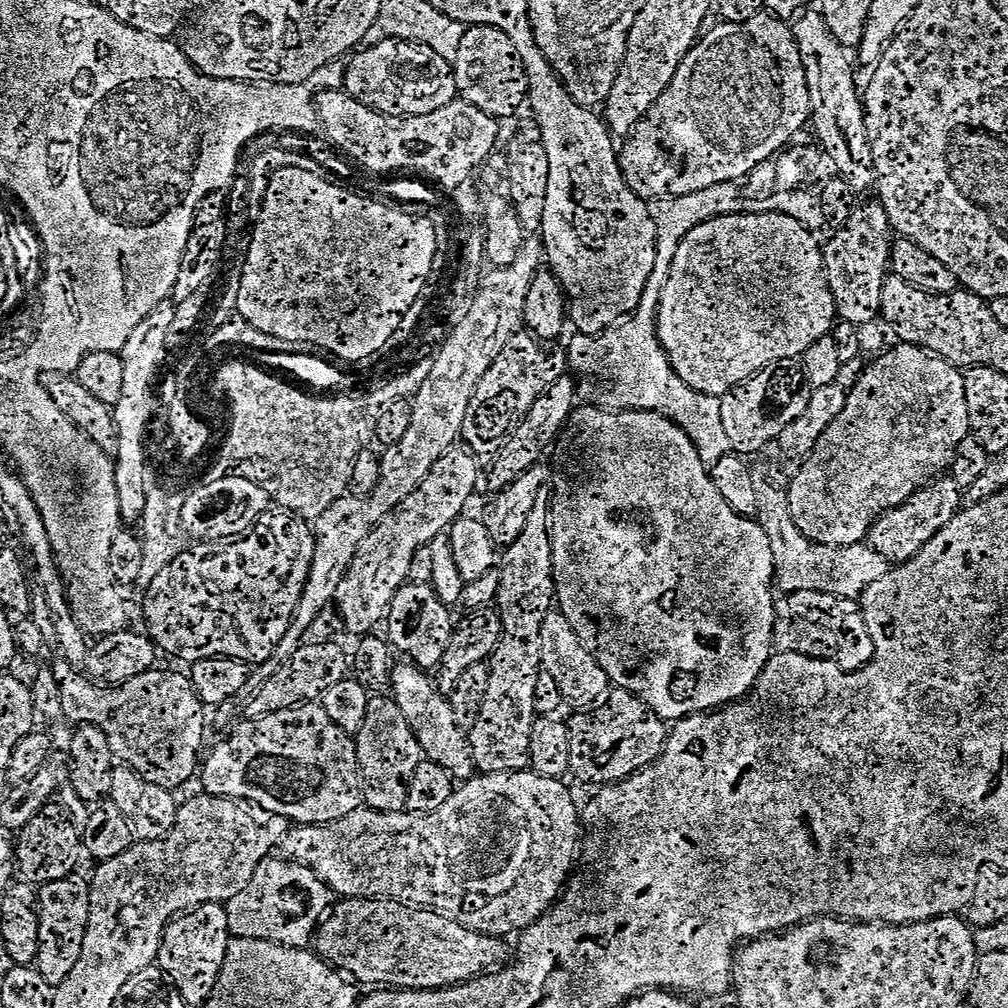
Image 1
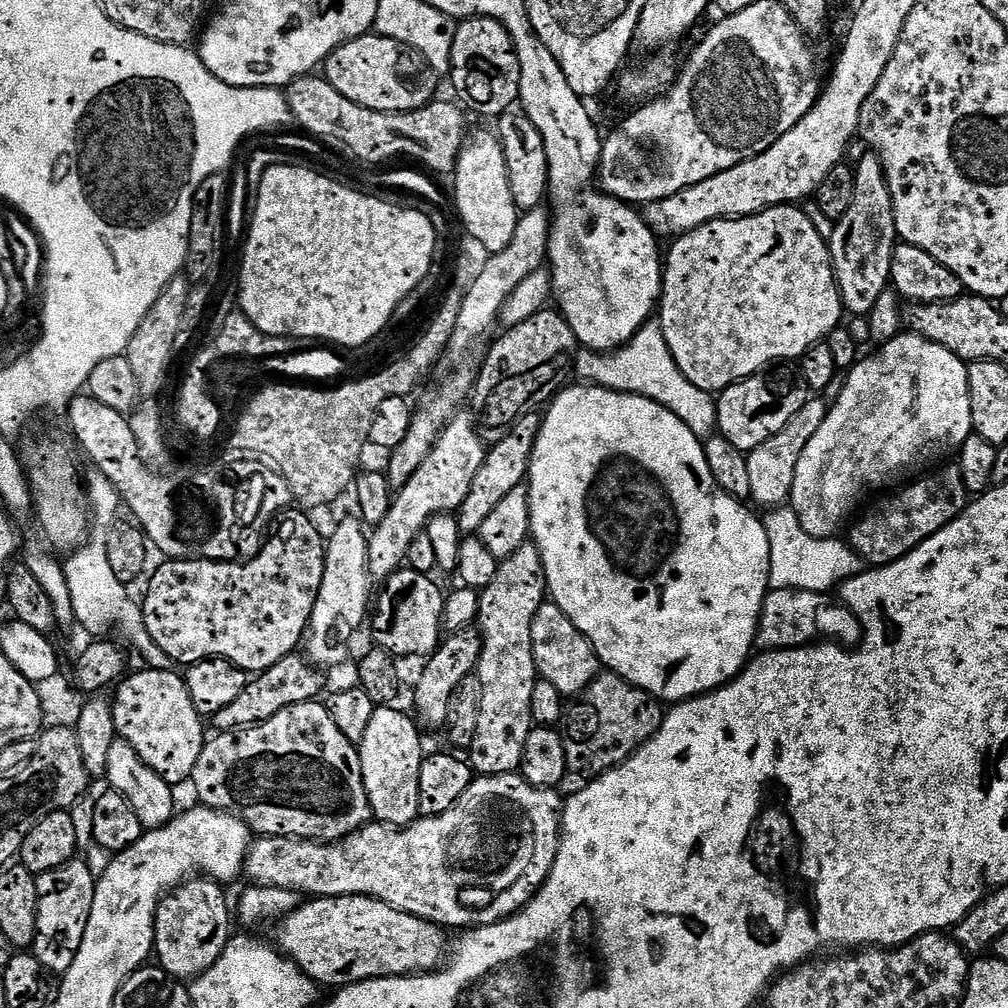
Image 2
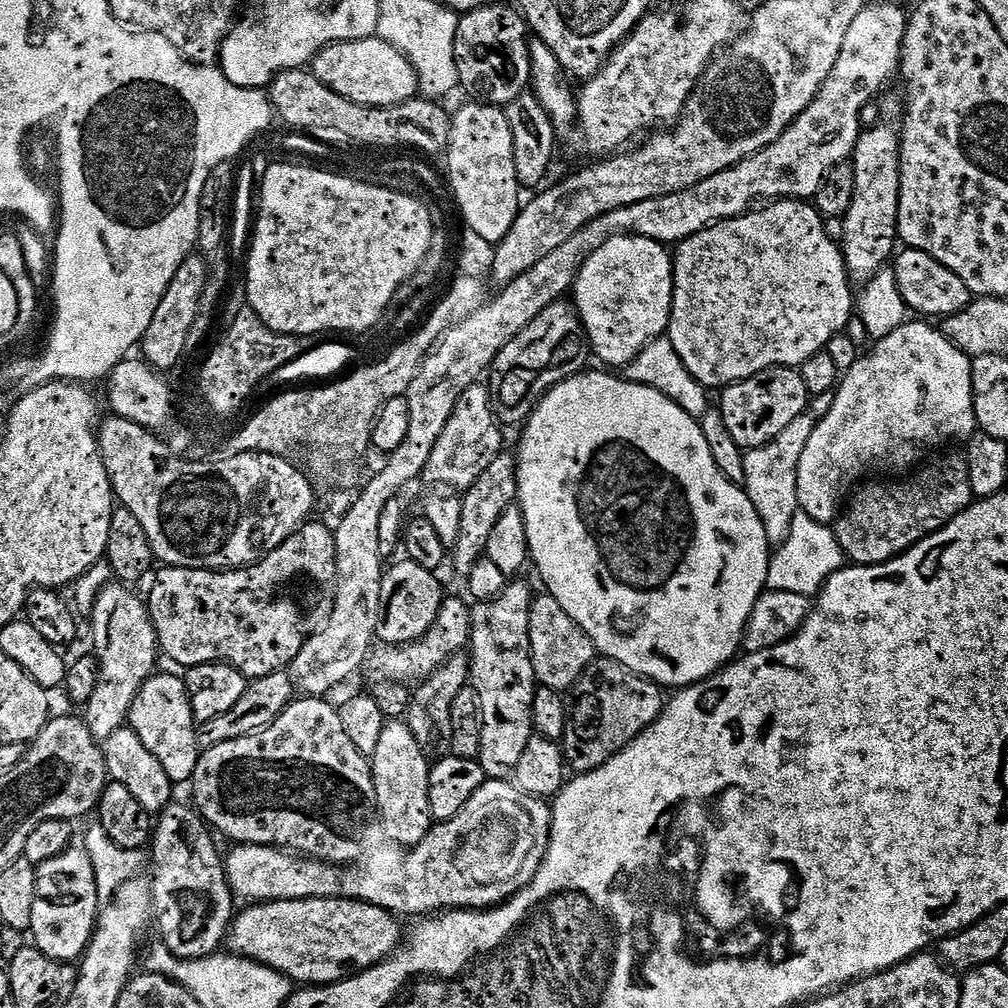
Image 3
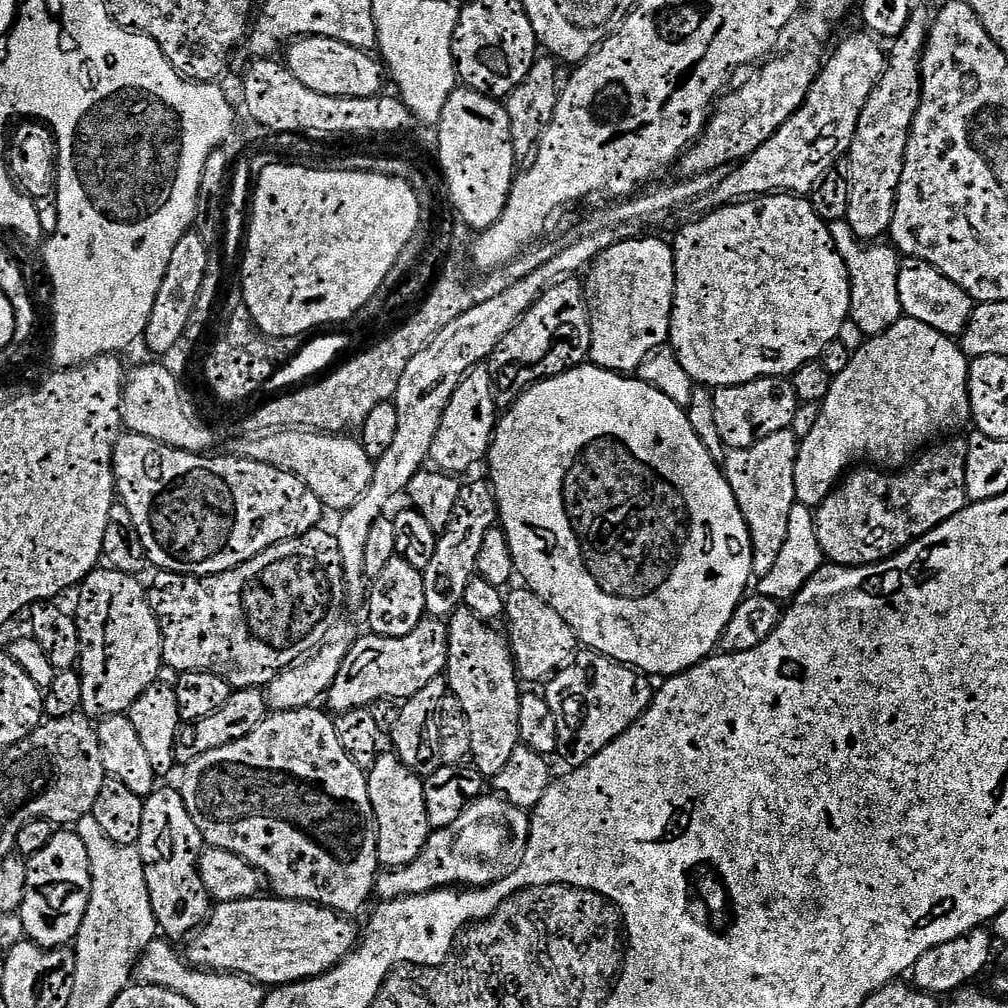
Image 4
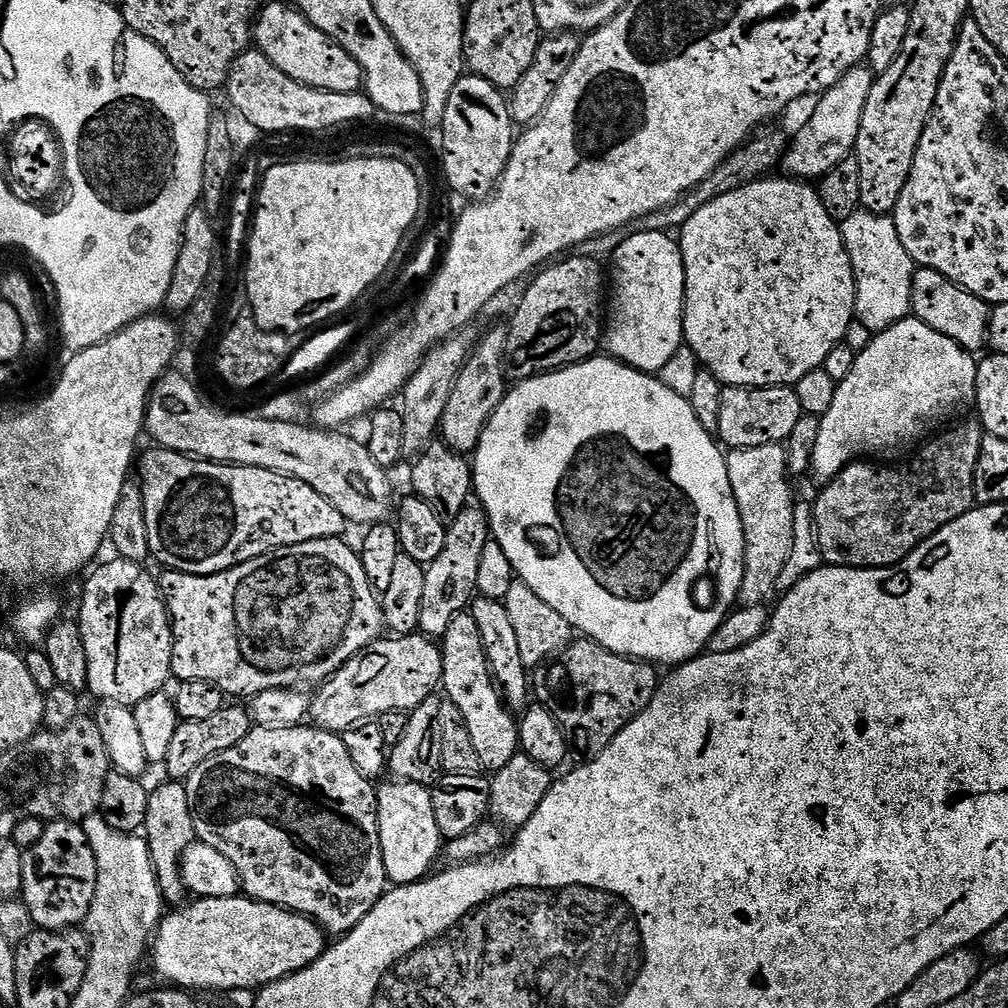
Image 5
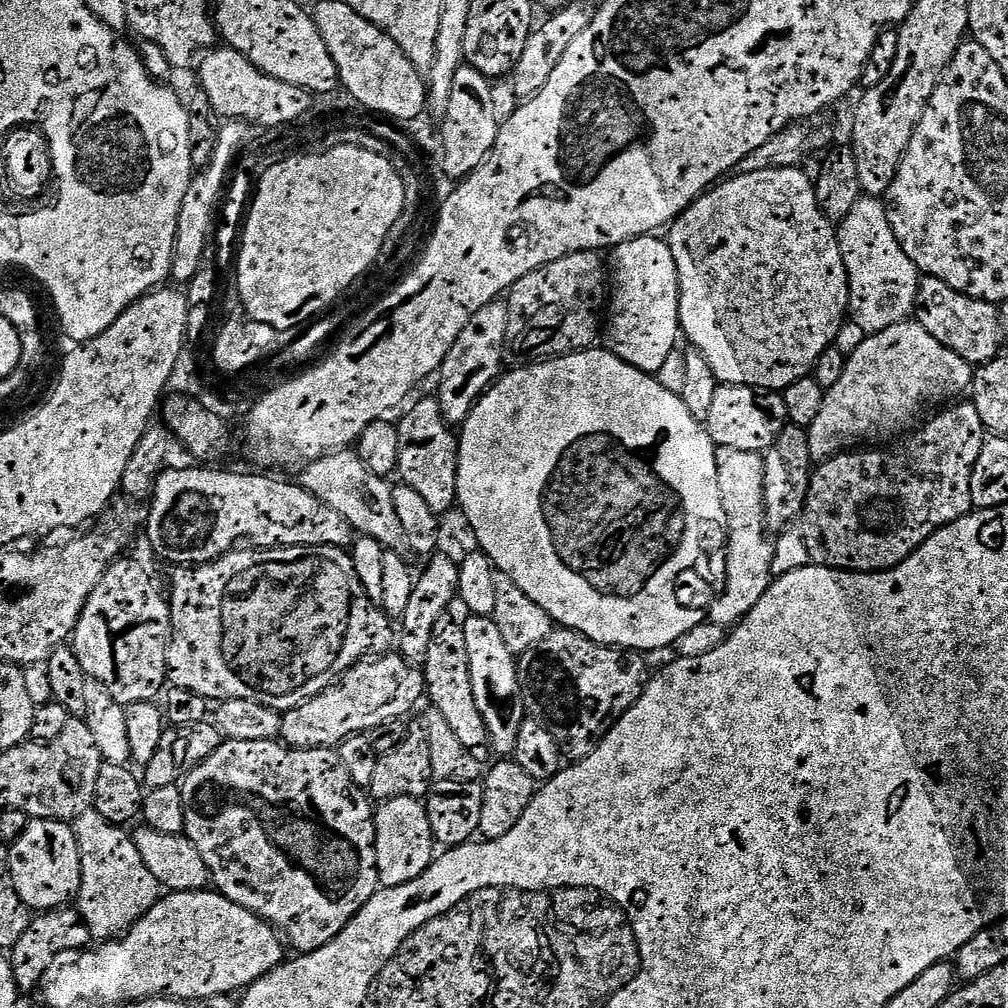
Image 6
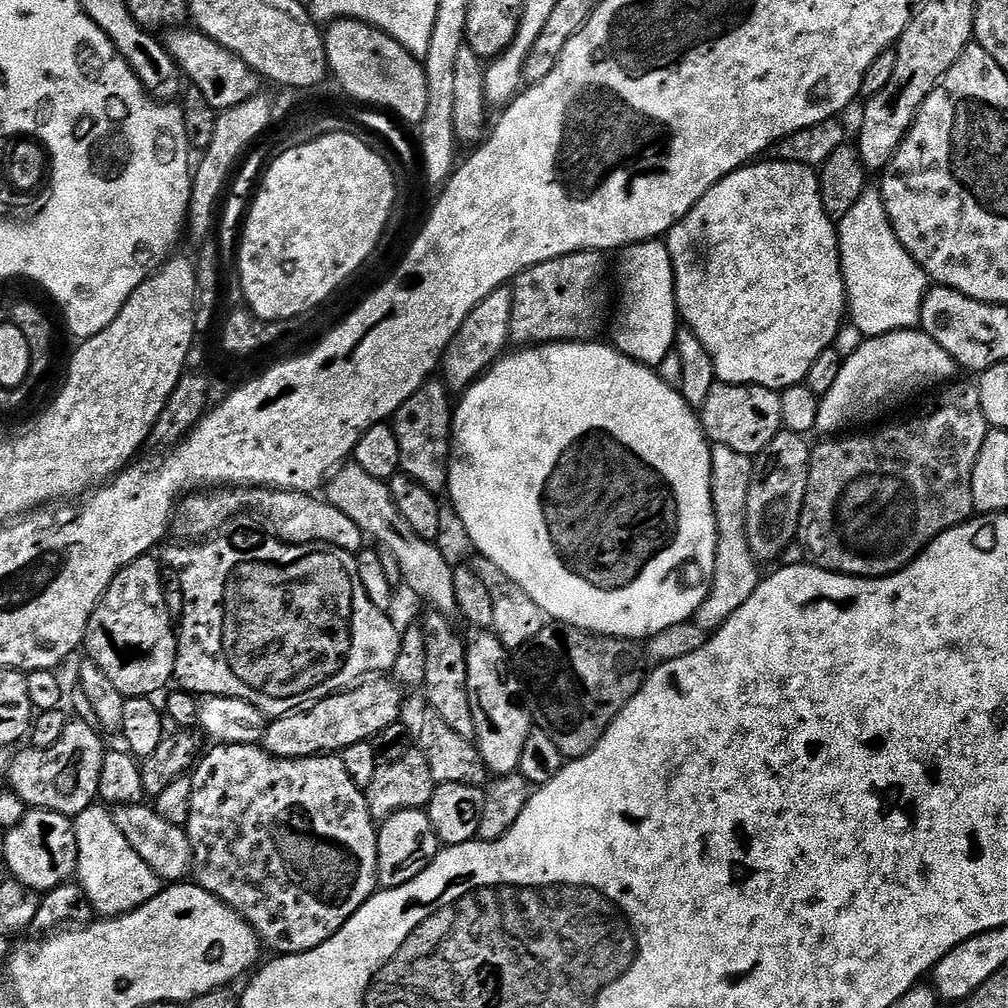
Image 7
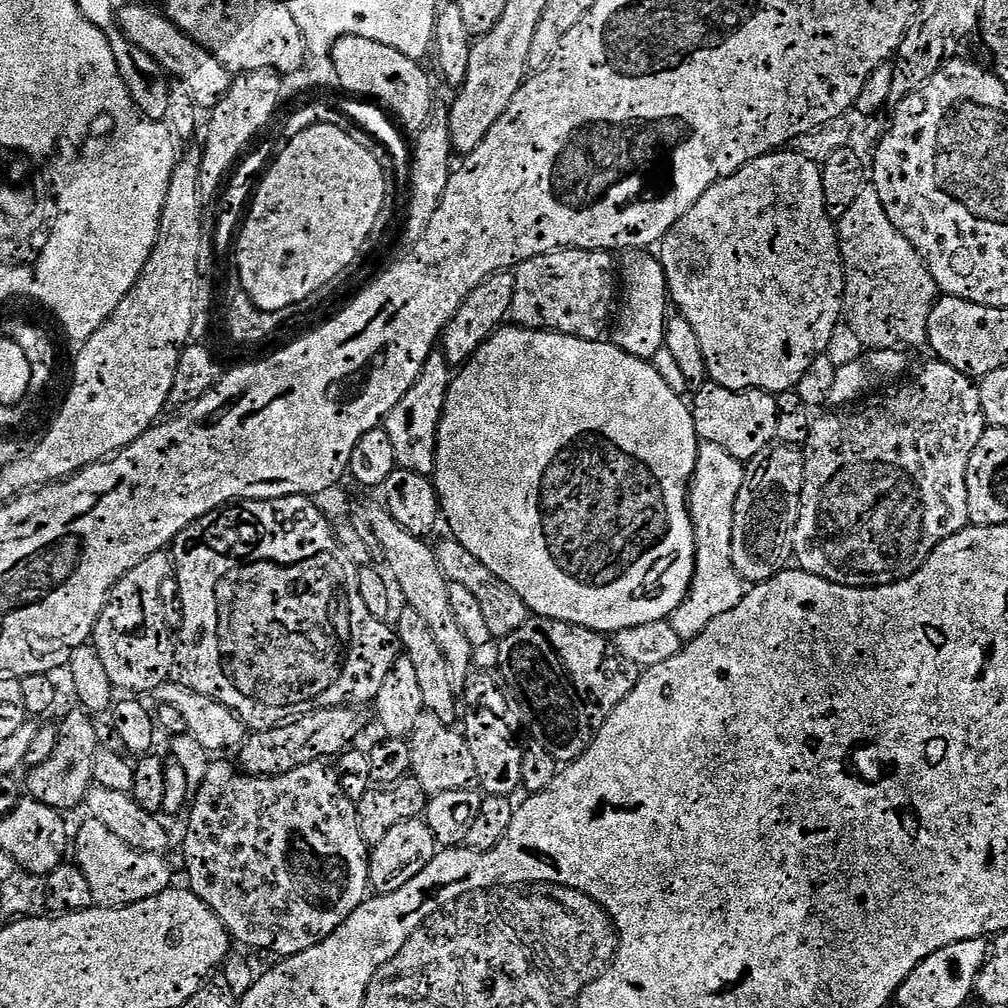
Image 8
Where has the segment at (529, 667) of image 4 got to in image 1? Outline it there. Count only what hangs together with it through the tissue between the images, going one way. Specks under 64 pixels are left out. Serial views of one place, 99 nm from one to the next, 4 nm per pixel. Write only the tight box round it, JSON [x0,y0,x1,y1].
[540,610,610,710]

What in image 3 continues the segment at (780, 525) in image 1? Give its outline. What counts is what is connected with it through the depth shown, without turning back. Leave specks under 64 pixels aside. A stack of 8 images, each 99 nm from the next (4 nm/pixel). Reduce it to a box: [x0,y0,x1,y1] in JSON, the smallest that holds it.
[767,512,846,598]

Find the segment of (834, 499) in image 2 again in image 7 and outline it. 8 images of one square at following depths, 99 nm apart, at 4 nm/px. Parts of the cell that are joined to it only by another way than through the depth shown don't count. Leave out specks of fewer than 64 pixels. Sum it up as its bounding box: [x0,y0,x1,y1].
[816,328,958,434]

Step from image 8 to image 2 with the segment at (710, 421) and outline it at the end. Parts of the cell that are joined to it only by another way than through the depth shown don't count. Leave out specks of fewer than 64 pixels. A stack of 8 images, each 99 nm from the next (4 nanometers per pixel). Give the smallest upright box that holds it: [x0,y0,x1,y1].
[716,366,810,453]

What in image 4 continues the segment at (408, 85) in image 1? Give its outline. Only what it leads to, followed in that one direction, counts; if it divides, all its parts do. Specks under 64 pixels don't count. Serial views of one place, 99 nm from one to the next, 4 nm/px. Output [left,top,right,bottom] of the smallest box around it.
[286,36,385,98]

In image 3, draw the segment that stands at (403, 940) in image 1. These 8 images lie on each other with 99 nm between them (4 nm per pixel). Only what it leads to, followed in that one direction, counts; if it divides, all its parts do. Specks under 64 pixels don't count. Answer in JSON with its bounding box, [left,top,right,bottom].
[230,898,402,986]

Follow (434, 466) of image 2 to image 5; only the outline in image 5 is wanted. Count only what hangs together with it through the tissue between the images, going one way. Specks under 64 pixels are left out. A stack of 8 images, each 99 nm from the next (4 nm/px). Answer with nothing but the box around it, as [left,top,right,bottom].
[438,327,507,453]

